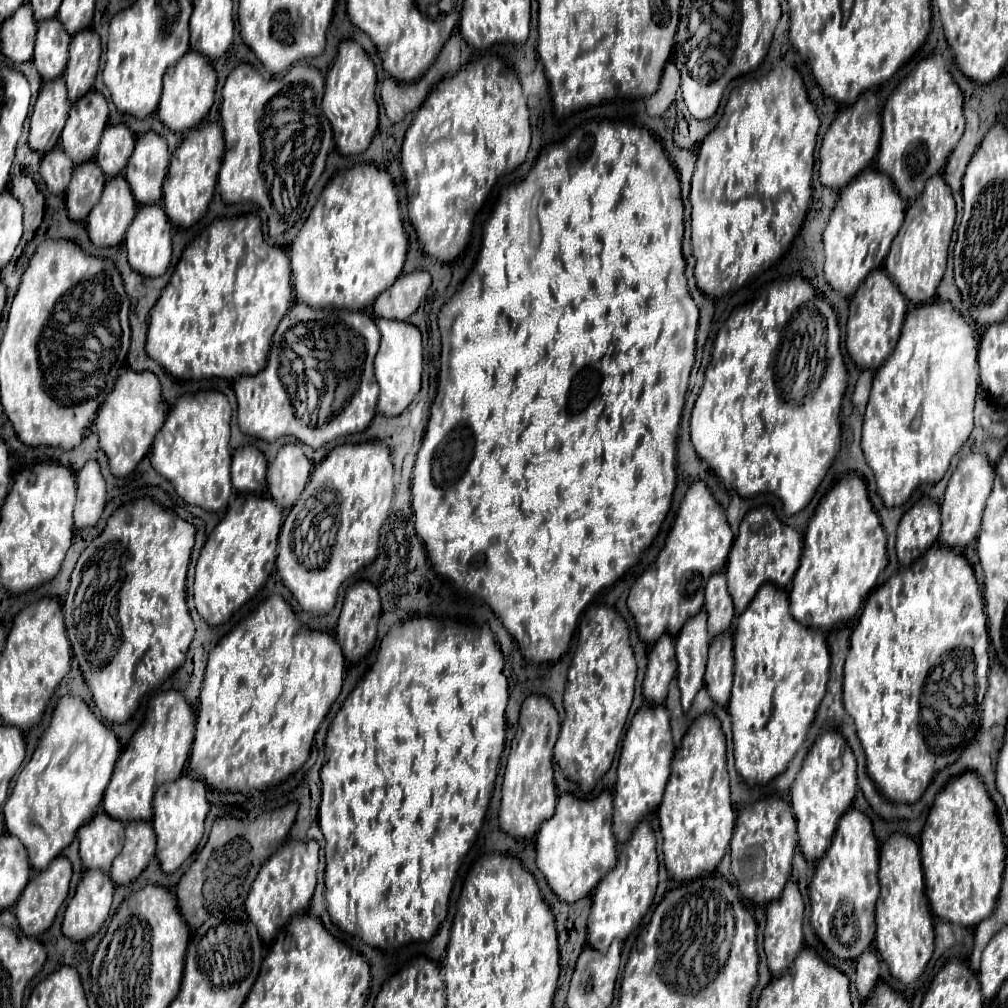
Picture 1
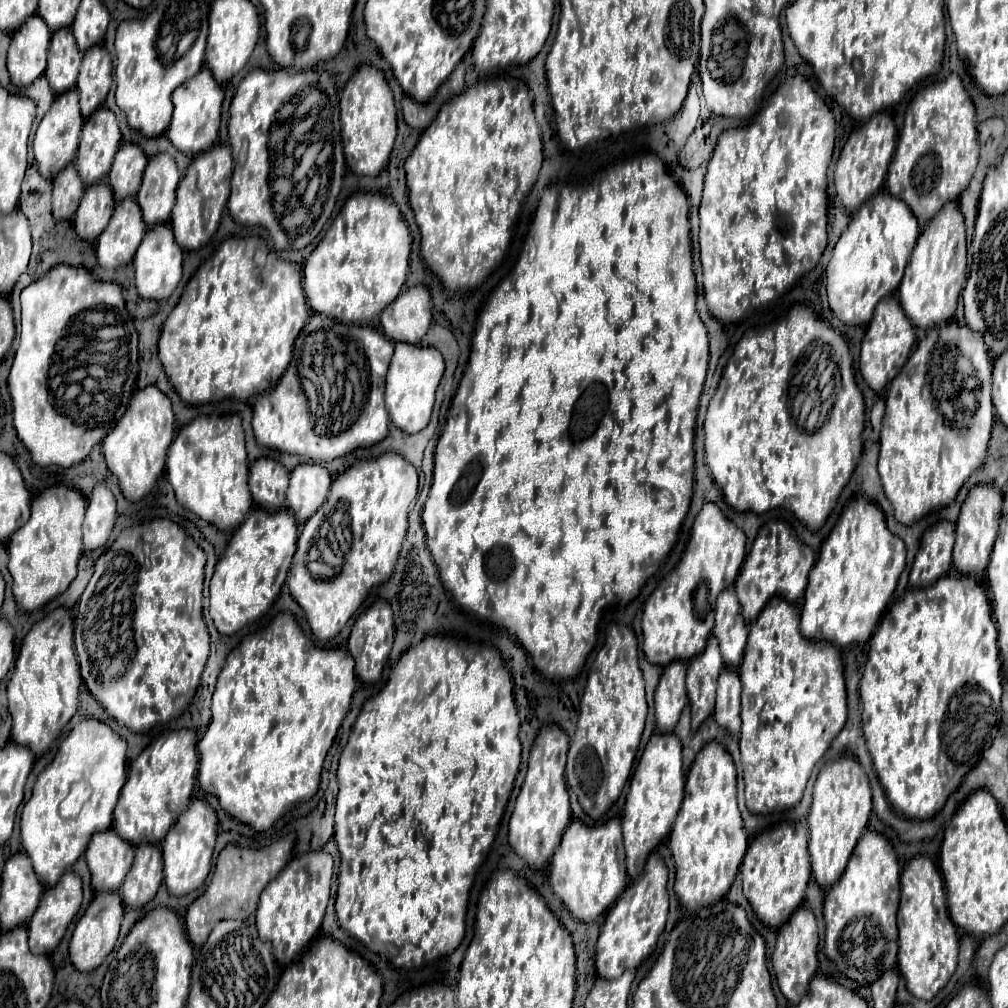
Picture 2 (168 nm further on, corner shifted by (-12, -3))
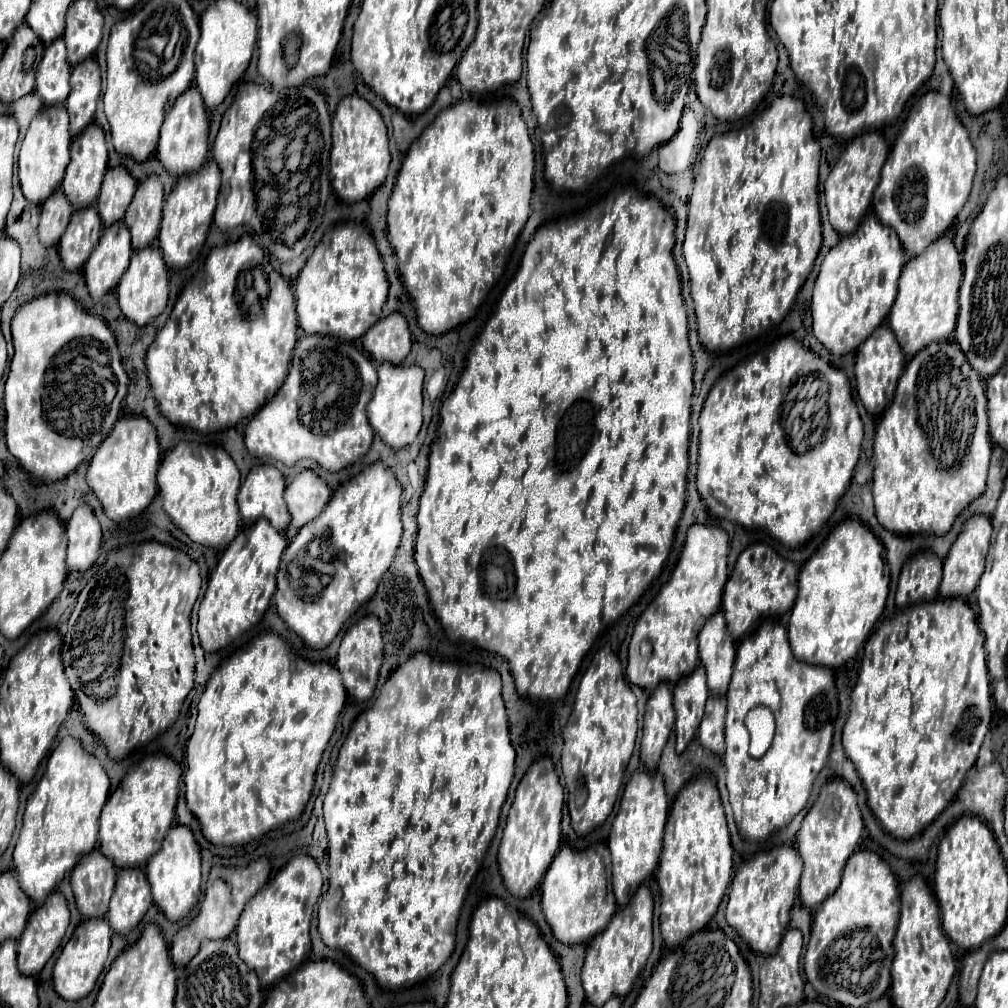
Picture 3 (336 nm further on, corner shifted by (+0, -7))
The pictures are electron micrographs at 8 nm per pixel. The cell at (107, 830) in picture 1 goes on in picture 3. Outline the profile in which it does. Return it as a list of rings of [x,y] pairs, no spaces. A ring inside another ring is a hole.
[[[97,848],[79,860],[71,872],[71,886],[75,892],[77,910],[85,920],[105,916],[115,880],[117,868]]]

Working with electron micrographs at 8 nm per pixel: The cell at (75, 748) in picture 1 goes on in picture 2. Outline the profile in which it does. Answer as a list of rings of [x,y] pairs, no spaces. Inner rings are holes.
[[[87,716],[69,732],[53,762],[37,776],[33,794],[21,812],[21,842],[47,886],[55,886],[71,870],[95,832],[113,824],[113,808],[127,780],[125,754],[127,742],[105,722]]]

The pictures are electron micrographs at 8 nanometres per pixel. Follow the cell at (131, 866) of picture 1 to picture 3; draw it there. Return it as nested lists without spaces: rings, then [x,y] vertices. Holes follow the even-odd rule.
[[[141,868],[119,870],[117,886],[107,912],[111,930],[119,936],[127,936],[137,928],[151,904],[151,888],[145,872]]]

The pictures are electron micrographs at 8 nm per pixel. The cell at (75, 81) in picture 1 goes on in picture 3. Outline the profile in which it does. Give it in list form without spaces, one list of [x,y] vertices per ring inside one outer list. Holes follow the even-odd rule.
[[[93,58],[73,66],[71,74],[71,94],[65,108],[71,118],[71,134],[77,136],[95,118],[95,108],[101,92],[101,72]]]

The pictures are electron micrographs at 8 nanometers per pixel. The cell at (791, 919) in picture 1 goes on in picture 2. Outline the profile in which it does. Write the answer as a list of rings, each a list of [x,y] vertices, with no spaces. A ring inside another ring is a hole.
[[[799,906],[791,914],[789,922],[785,922],[785,926],[781,926],[777,930],[777,944],[775,944],[775,952],[773,952],[771,960],[773,960],[777,984],[791,1004],[801,1002],[801,998],[807,992],[807,984],[817,970],[817,964],[819,964],[817,962],[817,942],[819,942],[817,920],[815,920],[815,914],[811,912],[811,908],[807,908],[807,906]]]

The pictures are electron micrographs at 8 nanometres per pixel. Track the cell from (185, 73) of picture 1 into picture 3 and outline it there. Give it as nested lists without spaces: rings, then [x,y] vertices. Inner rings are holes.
[[[191,86],[187,92],[183,92],[173,108],[165,114],[163,126],[161,126],[161,138],[157,146],[157,158],[165,166],[165,170],[173,176],[181,174],[193,174],[197,172],[207,158],[209,152],[209,122],[207,122],[207,112],[201,102],[201,96],[195,86]]]

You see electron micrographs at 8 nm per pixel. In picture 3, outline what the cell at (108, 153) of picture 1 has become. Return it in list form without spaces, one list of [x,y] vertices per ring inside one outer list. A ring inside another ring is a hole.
[[[109,168],[103,178],[101,194],[97,198],[97,212],[105,226],[123,220],[125,210],[133,198],[133,190],[137,188],[137,180],[125,168]]]

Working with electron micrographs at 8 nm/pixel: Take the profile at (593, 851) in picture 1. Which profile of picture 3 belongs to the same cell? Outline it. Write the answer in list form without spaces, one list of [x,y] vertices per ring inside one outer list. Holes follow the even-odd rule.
[[[597,844],[589,850],[577,852],[569,846],[563,846],[557,854],[553,866],[549,866],[543,884],[541,884],[541,906],[543,914],[557,936],[557,940],[565,944],[587,944],[593,934],[599,934],[609,926],[609,918],[613,918],[617,904],[611,890],[609,878],[609,850],[603,844]]]

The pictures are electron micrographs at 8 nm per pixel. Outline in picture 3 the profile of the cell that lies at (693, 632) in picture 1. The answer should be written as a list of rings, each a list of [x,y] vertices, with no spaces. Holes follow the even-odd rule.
[[[697,666],[693,674],[685,676],[673,688],[673,706],[675,706],[675,736],[677,736],[677,754],[681,754],[687,744],[695,738],[697,728],[703,718],[705,702],[709,698],[709,688],[705,684],[705,670]]]

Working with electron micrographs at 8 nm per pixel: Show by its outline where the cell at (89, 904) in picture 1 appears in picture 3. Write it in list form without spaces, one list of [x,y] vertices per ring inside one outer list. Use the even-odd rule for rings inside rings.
[[[103,918],[81,922],[77,926],[77,930],[73,932],[71,940],[61,950],[53,968],[53,986],[63,1000],[81,1000],[95,988],[97,978],[103,972],[107,962],[111,936],[113,936],[113,930],[109,930],[109,924]]]

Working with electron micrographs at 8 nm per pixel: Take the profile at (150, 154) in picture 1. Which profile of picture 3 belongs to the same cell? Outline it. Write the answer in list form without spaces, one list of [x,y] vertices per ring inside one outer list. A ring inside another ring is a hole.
[[[149,176],[137,186],[133,202],[125,214],[125,226],[131,232],[131,244],[135,250],[151,246],[157,240],[161,226],[163,186],[157,176]]]

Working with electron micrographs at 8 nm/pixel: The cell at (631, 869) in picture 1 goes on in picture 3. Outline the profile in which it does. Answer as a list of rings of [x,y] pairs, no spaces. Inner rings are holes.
[[[641,886],[627,908],[617,910],[611,924],[605,932],[597,934],[589,946],[587,946],[587,958],[583,964],[583,988],[587,1002],[593,1002],[593,1006],[605,1006],[613,994],[619,998],[627,996],[639,978],[639,972],[643,970],[651,950],[653,950],[653,898],[647,886]]]

